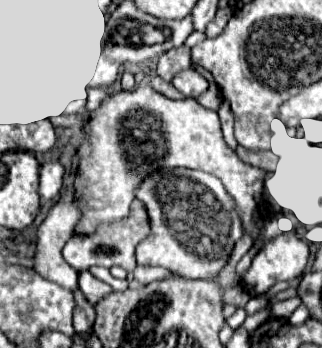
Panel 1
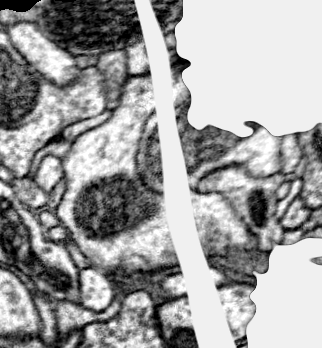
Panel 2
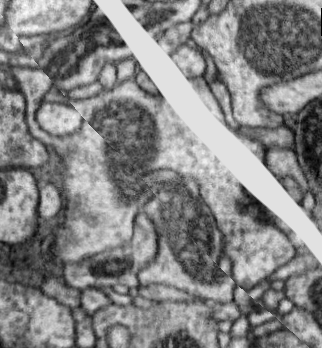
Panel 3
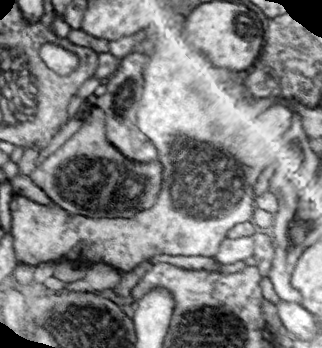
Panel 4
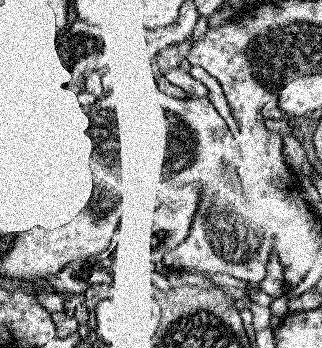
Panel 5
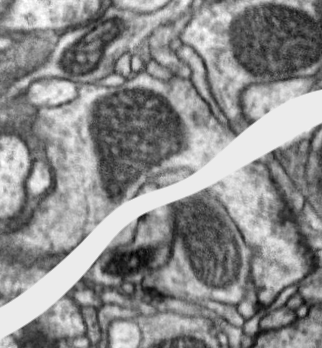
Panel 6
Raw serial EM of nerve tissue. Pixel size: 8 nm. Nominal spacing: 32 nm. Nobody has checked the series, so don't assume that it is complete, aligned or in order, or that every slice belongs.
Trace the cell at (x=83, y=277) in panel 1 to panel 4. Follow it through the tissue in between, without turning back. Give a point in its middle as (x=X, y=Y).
(x=107, y=64)

